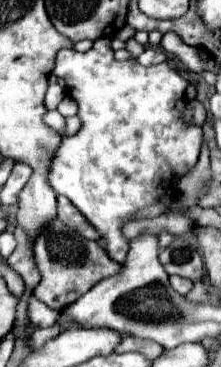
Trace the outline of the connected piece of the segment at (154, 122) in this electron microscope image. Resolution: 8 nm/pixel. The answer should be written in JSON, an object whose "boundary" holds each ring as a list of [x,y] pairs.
{"boundary":[[[111,37],[95,39],[93,47],[87,53],[79,53],[75,49],[61,49],[57,53],[53,73],[65,79],[67,93],[79,105],[83,127],[77,135],[65,137],[61,141],[49,169],[49,183],[55,193],[65,195],[101,233],[101,237],[107,239],[107,255],[113,261],[123,263],[129,247],[129,241],[121,235],[123,223],[131,217],[131,213],[161,199],[161,189],[167,181],[171,181],[175,175],[181,177],[193,169],[199,159],[203,131],[201,127],[187,127],[181,121],[185,109],[185,87],[189,85],[187,79],[183,79],[167,63],[141,67],[139,63],[117,61],[113,57],[109,41]]]}

